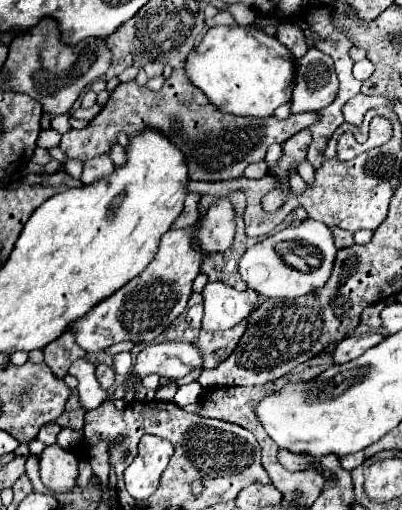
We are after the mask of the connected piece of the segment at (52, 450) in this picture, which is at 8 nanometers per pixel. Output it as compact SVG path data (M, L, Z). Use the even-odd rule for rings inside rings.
M57 443L41 453L41 481L53 493L67 493L77 487L79 457Z

